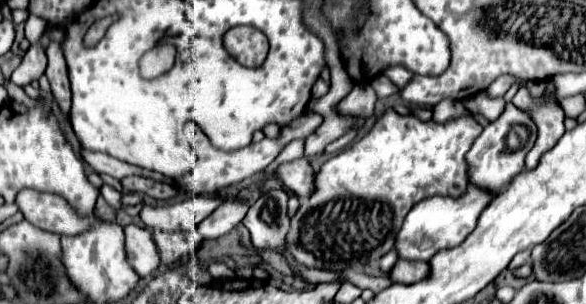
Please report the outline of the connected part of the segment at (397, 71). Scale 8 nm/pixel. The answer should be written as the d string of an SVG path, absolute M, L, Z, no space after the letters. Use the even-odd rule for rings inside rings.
M402 65L388 67L388 69L384 71L384 75L386 75L386 77L390 77L398 87L404 87L404 85L414 77L414 73L412 73L412 71L408 71L408 69L406 69L406 67L402 67Z

